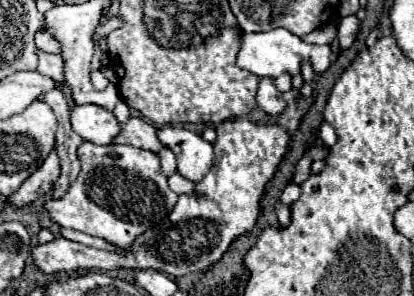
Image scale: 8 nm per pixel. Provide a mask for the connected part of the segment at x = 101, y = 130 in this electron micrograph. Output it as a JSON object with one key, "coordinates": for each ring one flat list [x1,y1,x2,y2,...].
{"coordinates":[[72,104,70,108,72,130,92,144,112,144,120,132,120,124,110,110,96,104]]}

